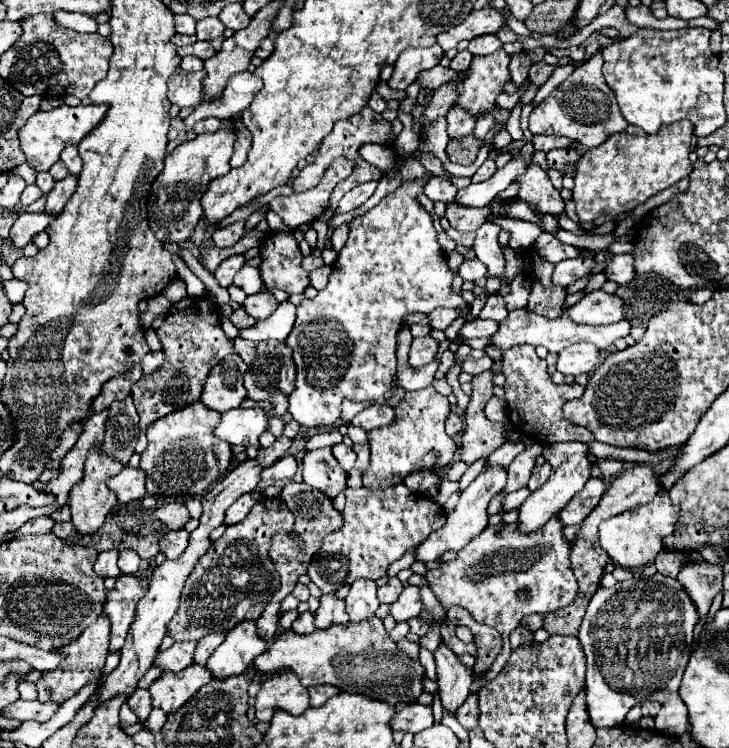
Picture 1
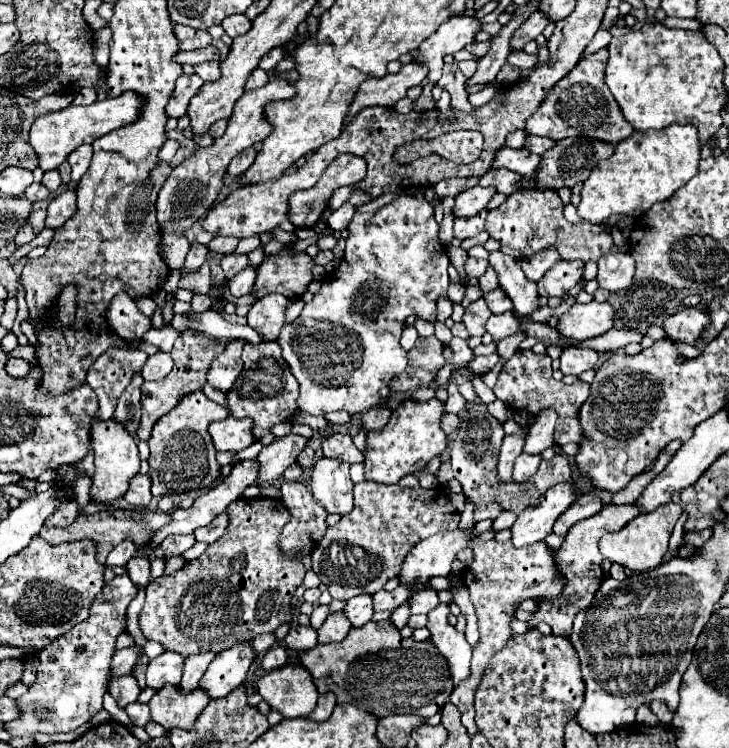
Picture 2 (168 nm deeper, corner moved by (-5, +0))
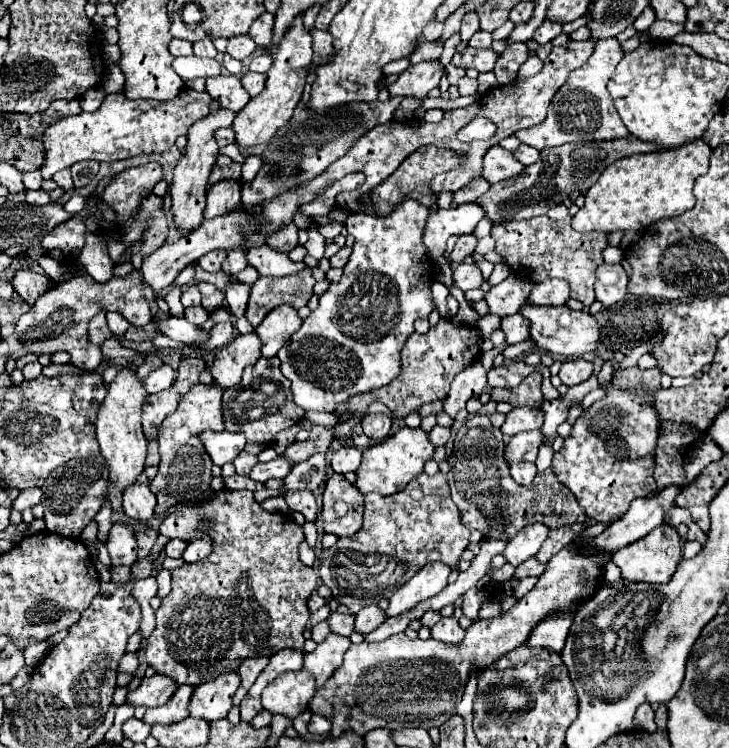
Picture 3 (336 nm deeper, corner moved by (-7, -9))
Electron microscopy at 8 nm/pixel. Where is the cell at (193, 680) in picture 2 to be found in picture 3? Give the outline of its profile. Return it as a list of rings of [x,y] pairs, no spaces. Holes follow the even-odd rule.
[[[181,685],[175,695],[161,707],[153,707],[153,709],[147,709],[145,715],[143,715],[143,723],[147,725],[171,725],[171,723],[179,723],[183,721],[185,717],[189,717],[187,713],[187,703],[191,699],[191,693],[193,693],[193,687],[191,685]]]

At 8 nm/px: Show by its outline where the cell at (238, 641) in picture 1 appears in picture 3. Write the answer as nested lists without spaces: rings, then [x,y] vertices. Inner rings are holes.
[[[235,671],[219,675],[215,681],[207,681],[193,689],[189,701],[189,715],[205,719],[207,723],[225,719],[233,707],[231,699],[239,687],[239,675]]]

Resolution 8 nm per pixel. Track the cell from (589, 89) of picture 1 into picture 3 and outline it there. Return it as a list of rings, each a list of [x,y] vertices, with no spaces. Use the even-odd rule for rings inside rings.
[[[617,39],[599,41],[589,61],[583,67],[575,69],[571,77],[567,77],[559,93],[555,93],[555,97],[551,99],[551,109],[547,119],[531,129],[523,129],[515,133],[515,137],[521,143],[527,143],[539,151],[569,141],[603,141],[603,139],[627,137],[629,135],[627,127],[623,125],[623,121],[619,121],[619,113],[611,101],[611,95],[607,93],[607,81],[613,75],[617,63],[623,59],[623,55],[625,53]]]

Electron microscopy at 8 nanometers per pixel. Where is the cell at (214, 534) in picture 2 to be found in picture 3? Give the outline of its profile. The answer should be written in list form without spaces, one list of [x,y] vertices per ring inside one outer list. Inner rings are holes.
[[[207,539],[191,541],[183,553],[183,561],[185,563],[197,563],[197,561],[205,559],[209,553],[211,553],[211,541],[207,541]]]

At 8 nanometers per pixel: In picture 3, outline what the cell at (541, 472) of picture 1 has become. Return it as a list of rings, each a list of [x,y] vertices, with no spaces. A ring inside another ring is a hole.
[[[473,415],[459,425],[459,431],[455,433],[453,441],[453,451],[447,459],[447,485],[451,491],[451,499],[459,507],[461,523],[467,525],[467,529],[477,529],[483,533],[483,537],[509,541],[531,523],[543,523],[553,529],[587,521],[583,507],[579,507],[571,491],[567,491],[559,481],[555,481],[551,469],[539,473],[529,487],[517,485],[509,475],[509,467],[505,463],[503,453],[503,435],[491,425],[489,417]]]

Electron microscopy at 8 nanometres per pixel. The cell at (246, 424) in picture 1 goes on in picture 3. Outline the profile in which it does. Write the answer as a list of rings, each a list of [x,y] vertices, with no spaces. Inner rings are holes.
[[[203,431],[199,439],[203,441],[203,447],[207,449],[213,465],[219,465],[219,467],[223,467],[225,463],[231,463],[239,455],[239,451],[245,447],[243,433]]]

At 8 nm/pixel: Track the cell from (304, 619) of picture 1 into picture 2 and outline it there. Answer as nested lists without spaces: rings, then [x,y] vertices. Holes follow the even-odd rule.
[[[307,624],[307,626],[295,626],[285,636],[285,644],[291,650],[295,650],[295,652],[309,650],[309,648],[313,648],[317,644],[317,630],[311,624]]]

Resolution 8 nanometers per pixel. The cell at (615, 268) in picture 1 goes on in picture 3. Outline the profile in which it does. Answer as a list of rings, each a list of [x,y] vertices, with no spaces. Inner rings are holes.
[[[601,263],[597,267],[597,281],[595,281],[595,295],[605,307],[619,303],[627,295],[627,275],[621,263]]]

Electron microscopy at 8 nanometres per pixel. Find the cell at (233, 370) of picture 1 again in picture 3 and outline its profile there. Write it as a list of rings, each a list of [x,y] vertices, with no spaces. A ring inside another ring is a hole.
[[[257,333],[237,335],[231,343],[221,347],[211,365],[215,383],[223,387],[235,387],[241,381],[241,373],[247,365],[255,365],[261,357],[261,339]]]

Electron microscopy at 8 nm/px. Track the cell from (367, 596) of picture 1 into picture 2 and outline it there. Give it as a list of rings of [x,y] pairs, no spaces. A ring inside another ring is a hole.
[[[365,594],[365,596],[349,598],[343,612],[345,612],[345,616],[349,618],[349,622],[353,626],[363,626],[375,614],[375,610],[373,610],[373,596],[371,594]]]

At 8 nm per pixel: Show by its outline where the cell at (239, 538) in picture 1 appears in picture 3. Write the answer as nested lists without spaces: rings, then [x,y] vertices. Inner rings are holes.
[[[219,491],[215,497],[203,501],[201,505],[187,505],[187,507],[181,507],[181,509],[175,509],[173,513],[169,513],[163,519],[163,523],[159,527],[159,533],[169,539],[178,538],[187,541],[187,543],[189,541],[195,541],[195,539],[201,539],[201,537],[209,537],[213,541],[213,551],[211,551],[211,555],[207,555],[199,563],[183,565],[183,567],[171,571],[171,575],[173,575],[173,589],[161,601],[161,607],[157,609],[157,625],[155,625],[153,633],[147,637],[147,647],[145,647],[147,663],[155,669],[155,673],[171,677],[177,685],[193,685],[195,687],[195,685],[201,685],[207,679],[215,679],[221,673],[237,671],[239,665],[241,665],[241,661],[247,659],[247,657],[269,657],[269,653],[277,653],[279,649],[303,649],[303,643],[305,643],[303,631],[305,631],[307,621],[309,621],[309,615],[311,615],[309,609],[307,609],[307,597],[317,589],[319,575],[317,575],[317,571],[313,567],[307,567],[307,565],[303,565],[299,561],[297,545],[305,539],[305,535],[303,535],[303,529],[289,515],[263,511],[261,505],[255,501],[255,497],[253,497],[251,491]],[[201,523],[207,523],[207,531],[205,533],[199,533],[199,525]]]

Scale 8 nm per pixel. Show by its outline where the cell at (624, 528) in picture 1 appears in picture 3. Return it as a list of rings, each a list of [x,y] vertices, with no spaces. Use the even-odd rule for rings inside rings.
[[[667,523],[659,525],[657,529],[653,529],[643,539],[619,549],[611,557],[611,561],[621,567],[623,579],[633,581],[633,583],[639,583],[639,581],[641,583],[667,583],[667,581],[671,581],[671,577],[673,577],[673,573],[675,573],[681,559],[683,559],[683,555],[681,555],[681,537],[679,537],[677,529],[667,525]]]

